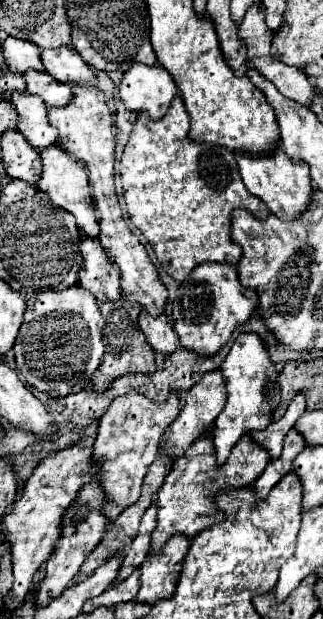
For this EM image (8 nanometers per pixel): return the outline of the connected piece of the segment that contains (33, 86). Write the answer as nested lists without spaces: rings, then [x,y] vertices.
[[[31,69],[25,73],[25,81],[27,81],[27,93],[39,95],[47,107],[67,105],[73,97],[73,87],[69,83],[59,83],[49,73],[37,73]]]

